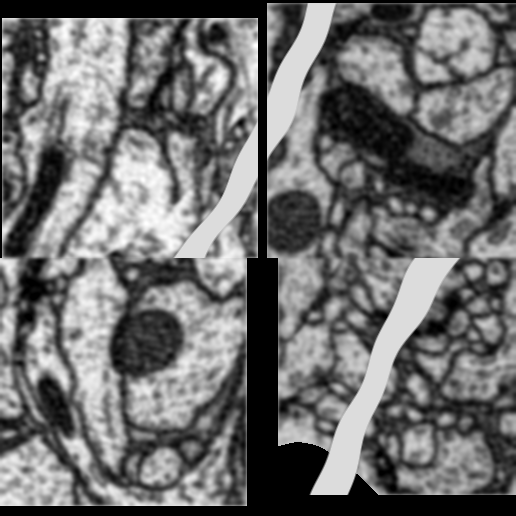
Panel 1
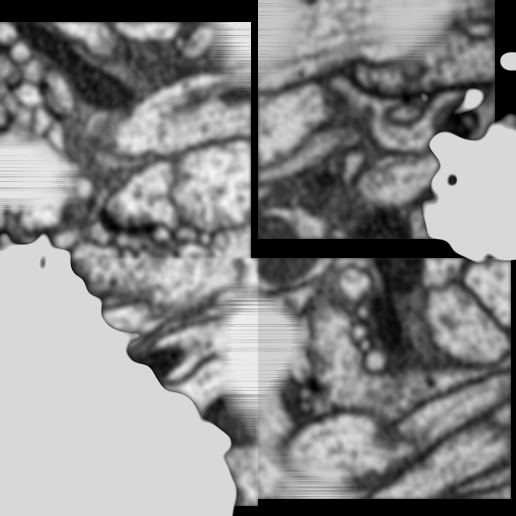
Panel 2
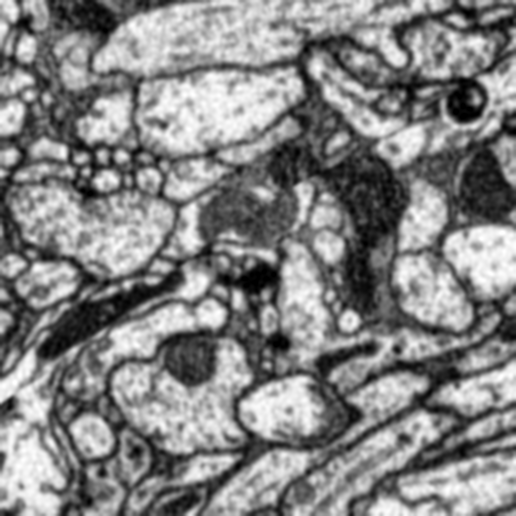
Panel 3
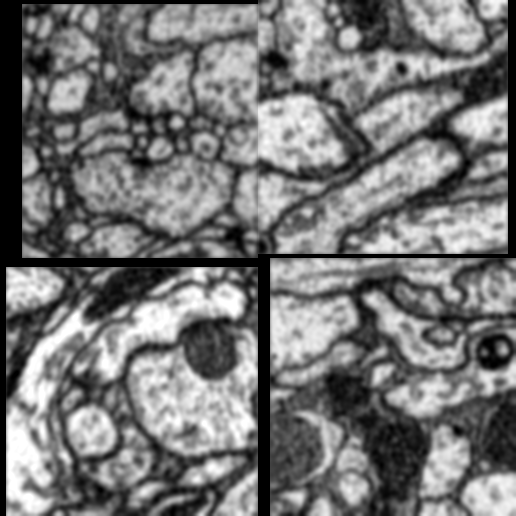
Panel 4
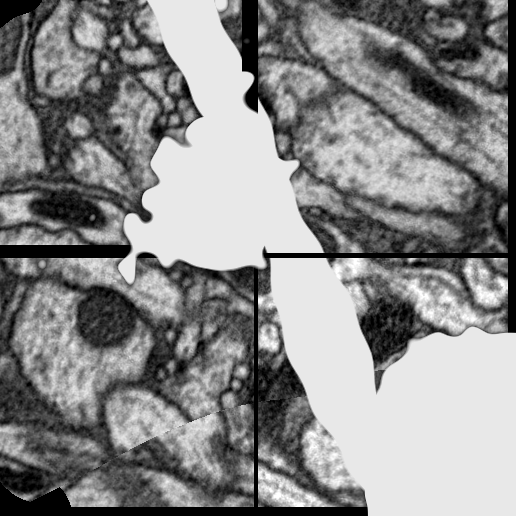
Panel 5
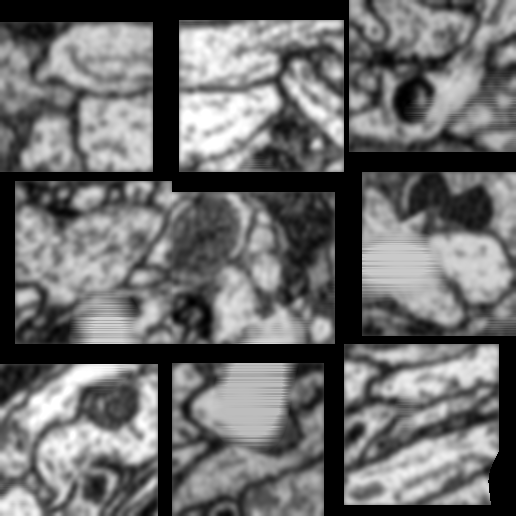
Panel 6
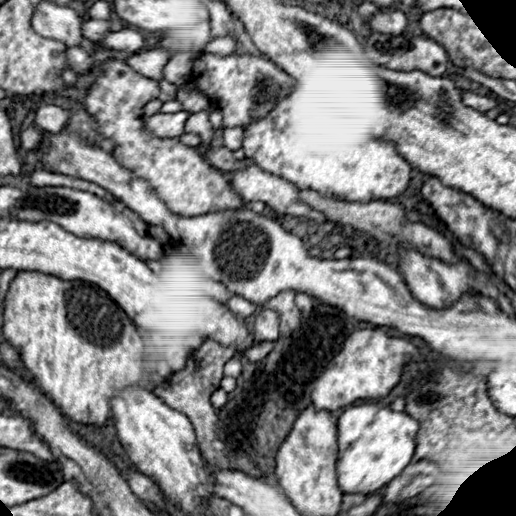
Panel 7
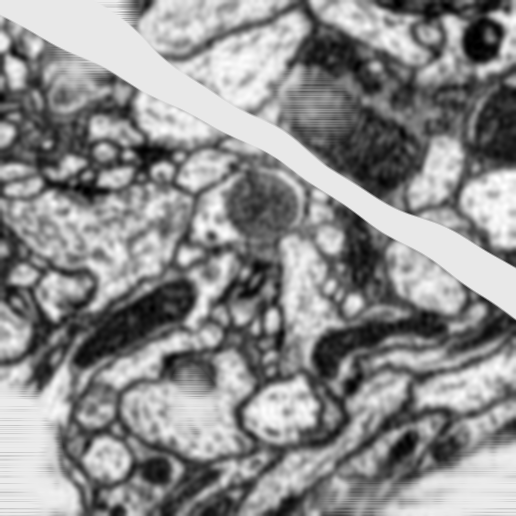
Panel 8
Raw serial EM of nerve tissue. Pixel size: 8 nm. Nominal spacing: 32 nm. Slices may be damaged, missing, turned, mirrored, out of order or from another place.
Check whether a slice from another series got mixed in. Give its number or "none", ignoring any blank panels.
none

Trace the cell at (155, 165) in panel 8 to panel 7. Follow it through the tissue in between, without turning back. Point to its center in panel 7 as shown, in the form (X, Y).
(224, 161)

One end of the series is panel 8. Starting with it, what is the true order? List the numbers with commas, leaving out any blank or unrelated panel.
8, 6, 3, 4, 2, 5, 1, 7

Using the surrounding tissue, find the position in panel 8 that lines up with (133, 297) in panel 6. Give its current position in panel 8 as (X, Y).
(183, 284)

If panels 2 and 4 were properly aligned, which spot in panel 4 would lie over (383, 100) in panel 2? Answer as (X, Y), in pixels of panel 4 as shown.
(419, 319)

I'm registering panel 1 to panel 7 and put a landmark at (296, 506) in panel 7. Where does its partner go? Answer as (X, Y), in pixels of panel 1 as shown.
(509, 107)

